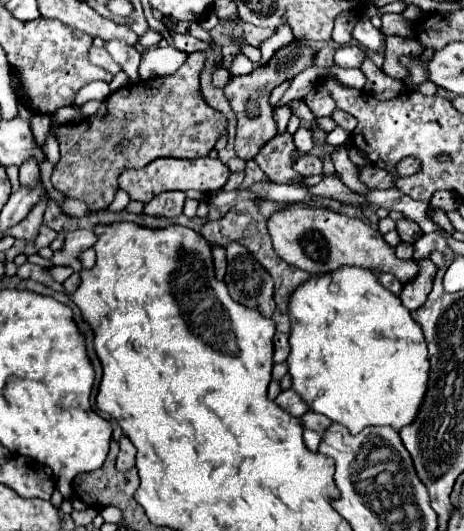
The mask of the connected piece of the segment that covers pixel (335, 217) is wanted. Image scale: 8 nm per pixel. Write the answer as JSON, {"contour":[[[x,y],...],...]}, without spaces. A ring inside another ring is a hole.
{"contour":[[[292,203],[288,209],[268,219],[268,231],[276,253],[310,275],[324,275],[342,265],[392,273],[400,283],[410,283],[418,275],[418,263],[414,259],[398,259],[394,247],[382,239],[376,227],[330,209],[310,209],[304,203]]]}

